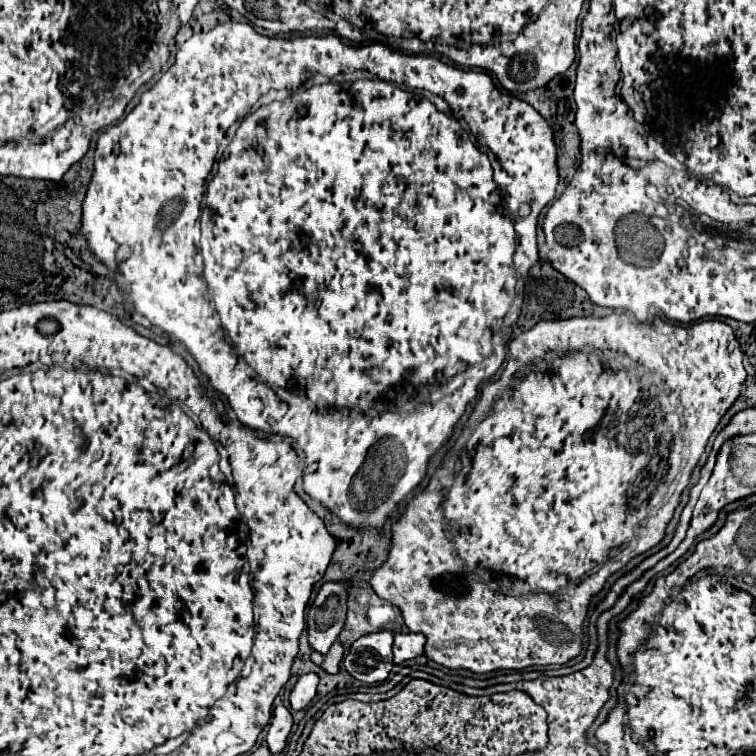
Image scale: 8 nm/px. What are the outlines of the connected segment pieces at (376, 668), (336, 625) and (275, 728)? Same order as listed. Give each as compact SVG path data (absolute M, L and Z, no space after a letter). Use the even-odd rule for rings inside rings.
M381 630L361 636L341 660L341 668L363 684L375 684L387 680L391 662L393 632Z
M343 582L323 584L307 612L307 640L311 650L327 654L345 624L347 586Z
M281 704L275 706L273 718L271 718L271 724L269 724L269 732L267 732L267 738L265 738L271 754L279 754L285 748L285 742L287 742L291 728L293 728L291 712Z

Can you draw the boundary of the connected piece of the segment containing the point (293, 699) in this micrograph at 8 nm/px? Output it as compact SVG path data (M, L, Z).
M313 672L303 674L297 680L297 684L293 686L293 690L291 690L291 696L289 696L291 708L293 710L305 710L309 706L309 702L315 698L317 684L319 684L319 676L317 674L313 674Z

